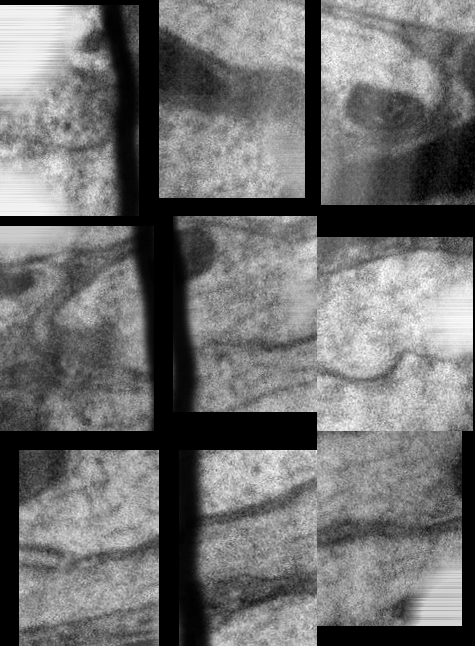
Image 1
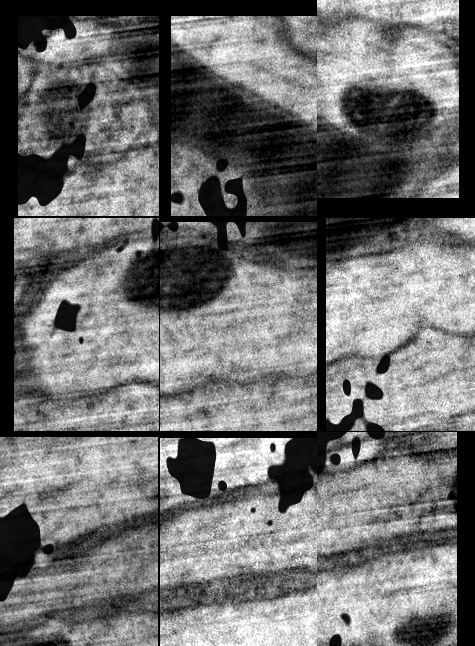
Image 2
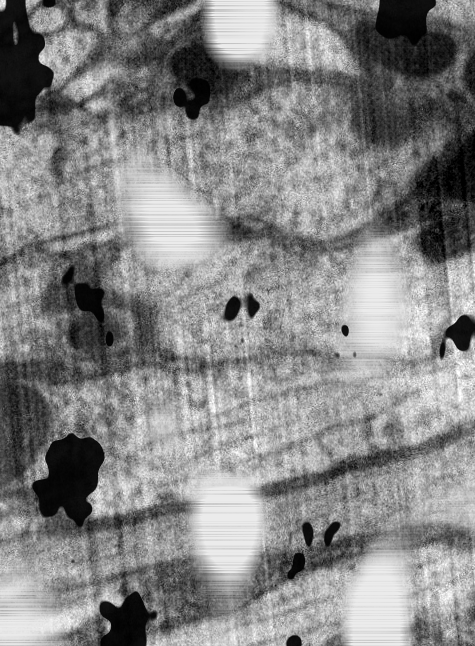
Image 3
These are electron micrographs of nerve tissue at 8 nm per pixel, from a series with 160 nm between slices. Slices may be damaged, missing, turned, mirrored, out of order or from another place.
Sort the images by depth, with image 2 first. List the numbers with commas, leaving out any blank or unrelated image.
2, 1, 3

